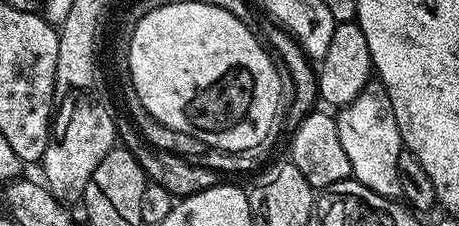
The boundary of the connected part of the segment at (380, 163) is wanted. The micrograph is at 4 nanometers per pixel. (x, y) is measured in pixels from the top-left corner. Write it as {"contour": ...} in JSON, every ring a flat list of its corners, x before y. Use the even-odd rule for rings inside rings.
{"contour":[[370,80,351,103,340,106,335,113,339,127,339,143,351,162,352,180,371,187,375,195,401,197,403,183,399,179,399,155,403,152,399,123,395,123,395,111,391,107,391,95,382,87,380,80]]}

